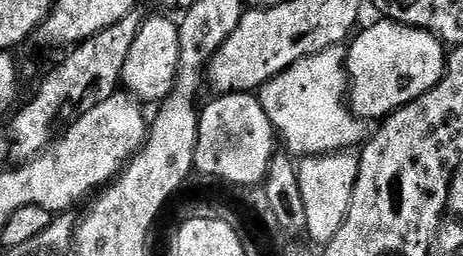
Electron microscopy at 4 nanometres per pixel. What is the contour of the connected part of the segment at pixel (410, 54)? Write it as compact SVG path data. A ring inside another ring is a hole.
M388 18L378 21L370 28L362 27L352 37L345 58L347 103L353 115L362 122L384 120L415 98L427 94L427 90L445 77L447 48L432 32L396 24Z

